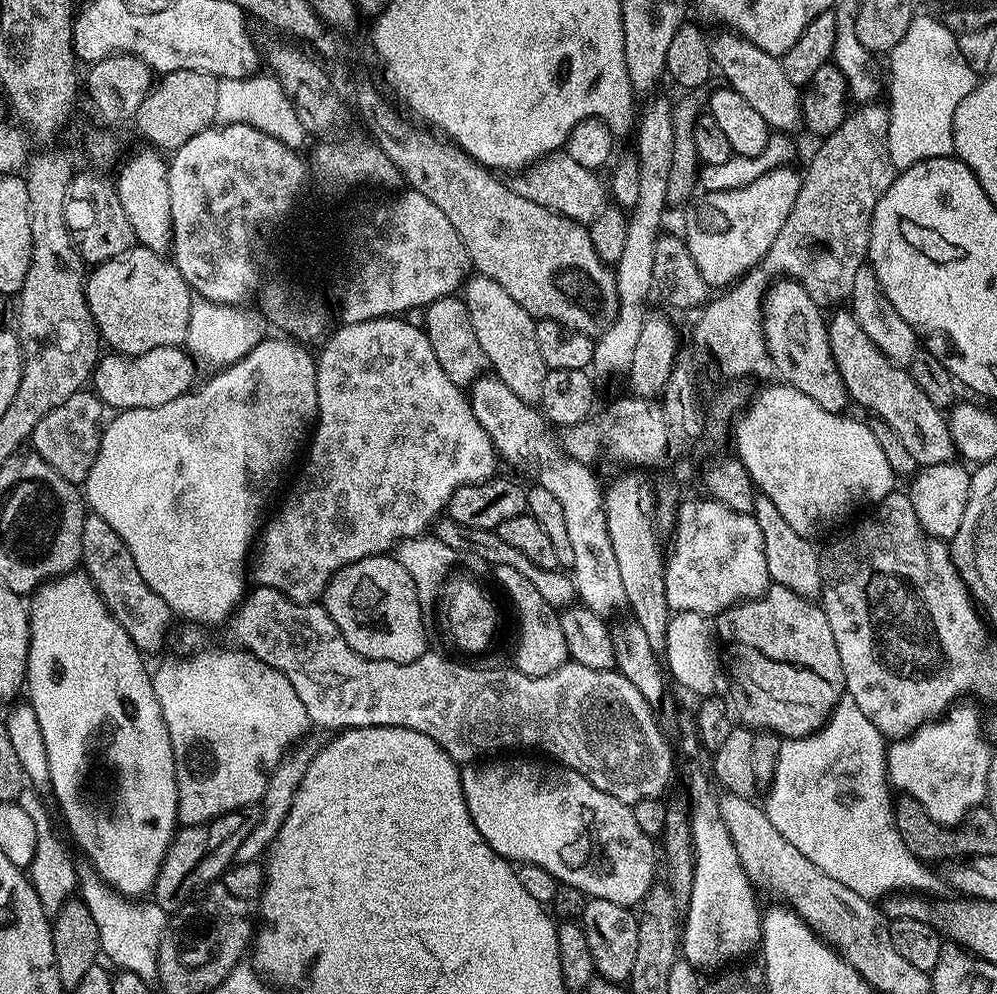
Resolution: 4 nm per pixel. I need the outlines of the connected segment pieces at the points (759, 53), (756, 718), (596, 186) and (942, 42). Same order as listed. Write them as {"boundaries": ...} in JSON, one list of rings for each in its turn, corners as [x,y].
{"boundaries":[[[[720,30],[716,37],[712,36],[710,47],[715,71],[724,75],[723,83],[742,94],[742,98],[746,98],[746,102],[750,102],[750,106],[766,118],[769,129],[780,134],[801,131],[804,122],[800,109],[801,89],[787,80],[777,57],[766,54],[766,50],[754,46],[731,30]]],[[[772,584],[760,596],[742,600],[717,612],[714,623],[719,647],[722,649],[722,663],[727,673],[726,692],[732,695],[730,708],[743,727],[791,738],[808,736],[823,726],[837,701],[845,695],[846,689],[838,646],[834,646],[830,622],[819,603],[809,597],[794,594],[794,590],[786,590],[786,586]]],[[[567,151],[552,152],[544,156],[535,164],[515,173],[511,177],[510,187],[522,198],[530,198],[538,206],[556,212],[571,220],[576,220],[585,226],[592,223],[606,207],[606,188],[595,171],[586,166],[578,166],[574,158],[570,158]]],[[[923,14],[913,15],[906,38],[892,48],[887,60],[888,153],[893,168],[903,170],[923,160],[953,155],[954,110],[978,83],[978,72],[963,58],[957,33]]]]}

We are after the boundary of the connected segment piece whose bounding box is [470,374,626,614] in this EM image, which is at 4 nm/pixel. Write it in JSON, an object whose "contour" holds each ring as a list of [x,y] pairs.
{"contour":[[[485,374],[470,386],[470,403],[474,418],[486,430],[497,453],[504,456],[516,468],[529,468],[536,472],[535,483],[540,484],[562,505],[566,518],[566,534],[570,538],[572,562],[570,575],[576,587],[579,603],[585,608],[608,614],[611,608],[624,608],[626,589],[618,575],[618,562],[614,559],[614,548],[610,546],[610,534],[606,530],[604,488],[596,481],[589,465],[567,456],[557,437],[548,433],[546,420],[533,405],[522,402],[506,382],[494,374]]]}

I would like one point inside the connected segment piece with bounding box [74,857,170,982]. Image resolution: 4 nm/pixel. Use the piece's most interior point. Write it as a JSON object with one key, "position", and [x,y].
{"position":[130,932]}

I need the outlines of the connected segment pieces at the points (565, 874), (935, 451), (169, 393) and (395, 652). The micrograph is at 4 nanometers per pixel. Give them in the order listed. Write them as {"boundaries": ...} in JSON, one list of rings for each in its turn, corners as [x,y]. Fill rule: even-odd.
{"boundaries":[[[[473,762],[463,765],[460,781],[470,818],[474,826],[478,826],[478,834],[486,838],[499,856],[517,865],[542,866],[556,881],[582,890],[585,897],[593,900],[625,906],[636,906],[643,901],[650,887],[647,856],[653,841],[638,830],[638,822],[634,822],[629,805],[595,788],[575,768],[565,768],[556,762],[549,763],[548,773],[540,780],[540,788],[520,788],[514,777],[504,777],[498,765],[483,764]]],[[[851,311],[836,312],[826,320],[830,354],[838,366],[838,374],[848,391],[848,399],[853,405],[861,404],[875,419],[886,422],[898,439],[910,450],[917,465],[947,464],[957,455],[950,438],[945,413],[926,394],[914,378],[910,378],[907,367],[890,362],[870,337],[862,331],[862,326],[853,318]]],[[[158,346],[156,350],[146,350],[146,354],[137,356],[101,355],[92,370],[90,384],[101,404],[109,409],[153,408],[174,402],[174,398],[189,391],[196,382],[196,372],[196,361],[183,347]]],[[[388,554],[367,556],[353,564],[347,564],[332,575],[322,597],[324,609],[330,614],[334,626],[346,638],[346,642],[359,656],[365,656],[371,660],[385,660],[386,662],[414,662],[418,657],[429,651],[428,636],[424,633],[425,609],[418,602],[416,584],[406,574],[401,564]]]]}

